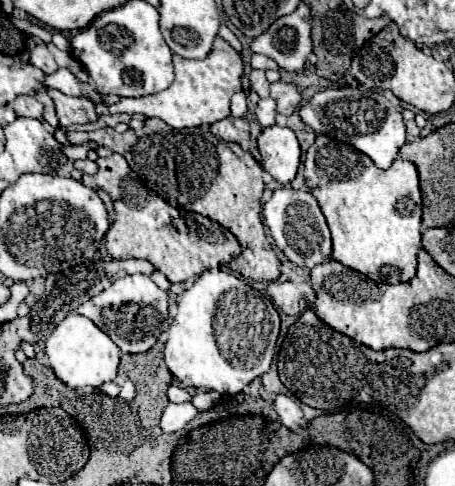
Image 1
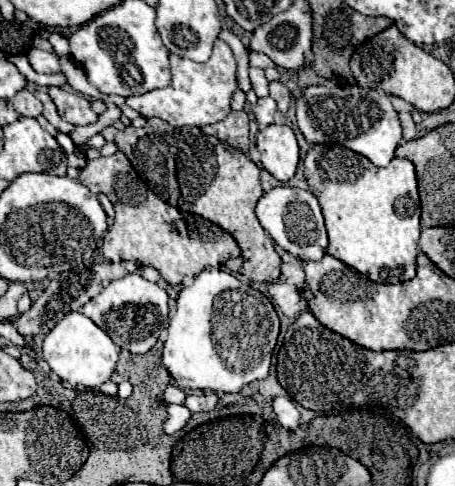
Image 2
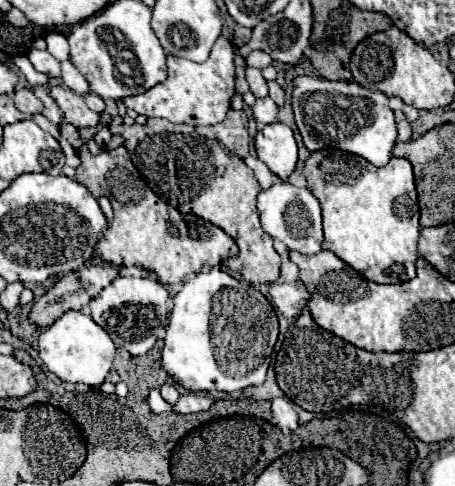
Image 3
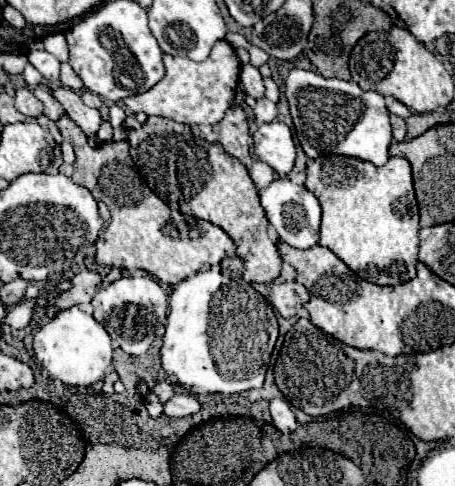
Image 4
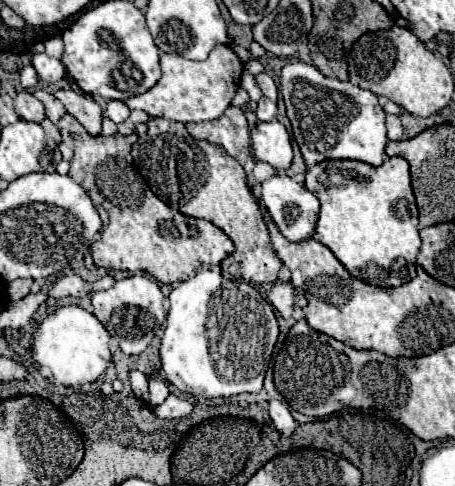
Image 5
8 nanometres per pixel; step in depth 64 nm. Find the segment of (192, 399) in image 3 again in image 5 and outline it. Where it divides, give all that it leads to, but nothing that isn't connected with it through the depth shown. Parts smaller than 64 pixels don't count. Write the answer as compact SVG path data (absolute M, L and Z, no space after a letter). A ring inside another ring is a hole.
M170 394L158 408L156 408L156 414L160 418L184 418L184 416L190 416L194 410L194 404L182 396L176 396L176 394Z

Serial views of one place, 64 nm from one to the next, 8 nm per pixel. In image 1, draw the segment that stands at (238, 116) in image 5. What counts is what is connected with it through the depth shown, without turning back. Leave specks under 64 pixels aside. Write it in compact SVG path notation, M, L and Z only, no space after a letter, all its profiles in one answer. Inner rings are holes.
M224 118L220 122L214 122L210 126L210 132L226 142L238 142L238 144L246 144L246 140L250 138L250 124L246 118Z

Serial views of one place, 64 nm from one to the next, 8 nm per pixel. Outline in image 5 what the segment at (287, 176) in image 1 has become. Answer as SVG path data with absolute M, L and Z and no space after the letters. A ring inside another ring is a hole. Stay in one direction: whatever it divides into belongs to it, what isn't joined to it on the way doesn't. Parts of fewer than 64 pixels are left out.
M278 120L258 122L252 130L252 152L256 160L268 162L278 172L286 172L292 164L292 140L284 124Z

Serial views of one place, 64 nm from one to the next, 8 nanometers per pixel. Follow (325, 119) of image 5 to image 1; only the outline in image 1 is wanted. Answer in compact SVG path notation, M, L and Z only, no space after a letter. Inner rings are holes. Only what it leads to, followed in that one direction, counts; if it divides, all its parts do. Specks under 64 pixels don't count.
M360 88L322 90L314 94L310 102L302 104L300 116L302 122L306 122L318 134L324 134L326 130L336 140L352 144L356 150L368 154L378 168L388 168L398 158L400 148L406 144L406 128L402 114L380 92L364 92Z

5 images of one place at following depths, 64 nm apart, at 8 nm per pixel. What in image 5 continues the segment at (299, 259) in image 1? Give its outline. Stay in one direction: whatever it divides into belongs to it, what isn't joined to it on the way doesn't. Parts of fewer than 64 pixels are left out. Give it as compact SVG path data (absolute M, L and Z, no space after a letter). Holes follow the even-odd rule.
M276 174L270 180L262 182L260 202L268 210L272 222L278 226L278 230L282 232L282 236L288 238L290 242L300 244L300 242L310 240L314 236L318 214L320 214L320 202L318 202L318 198L310 190L306 190L306 186L294 182L286 174Z

